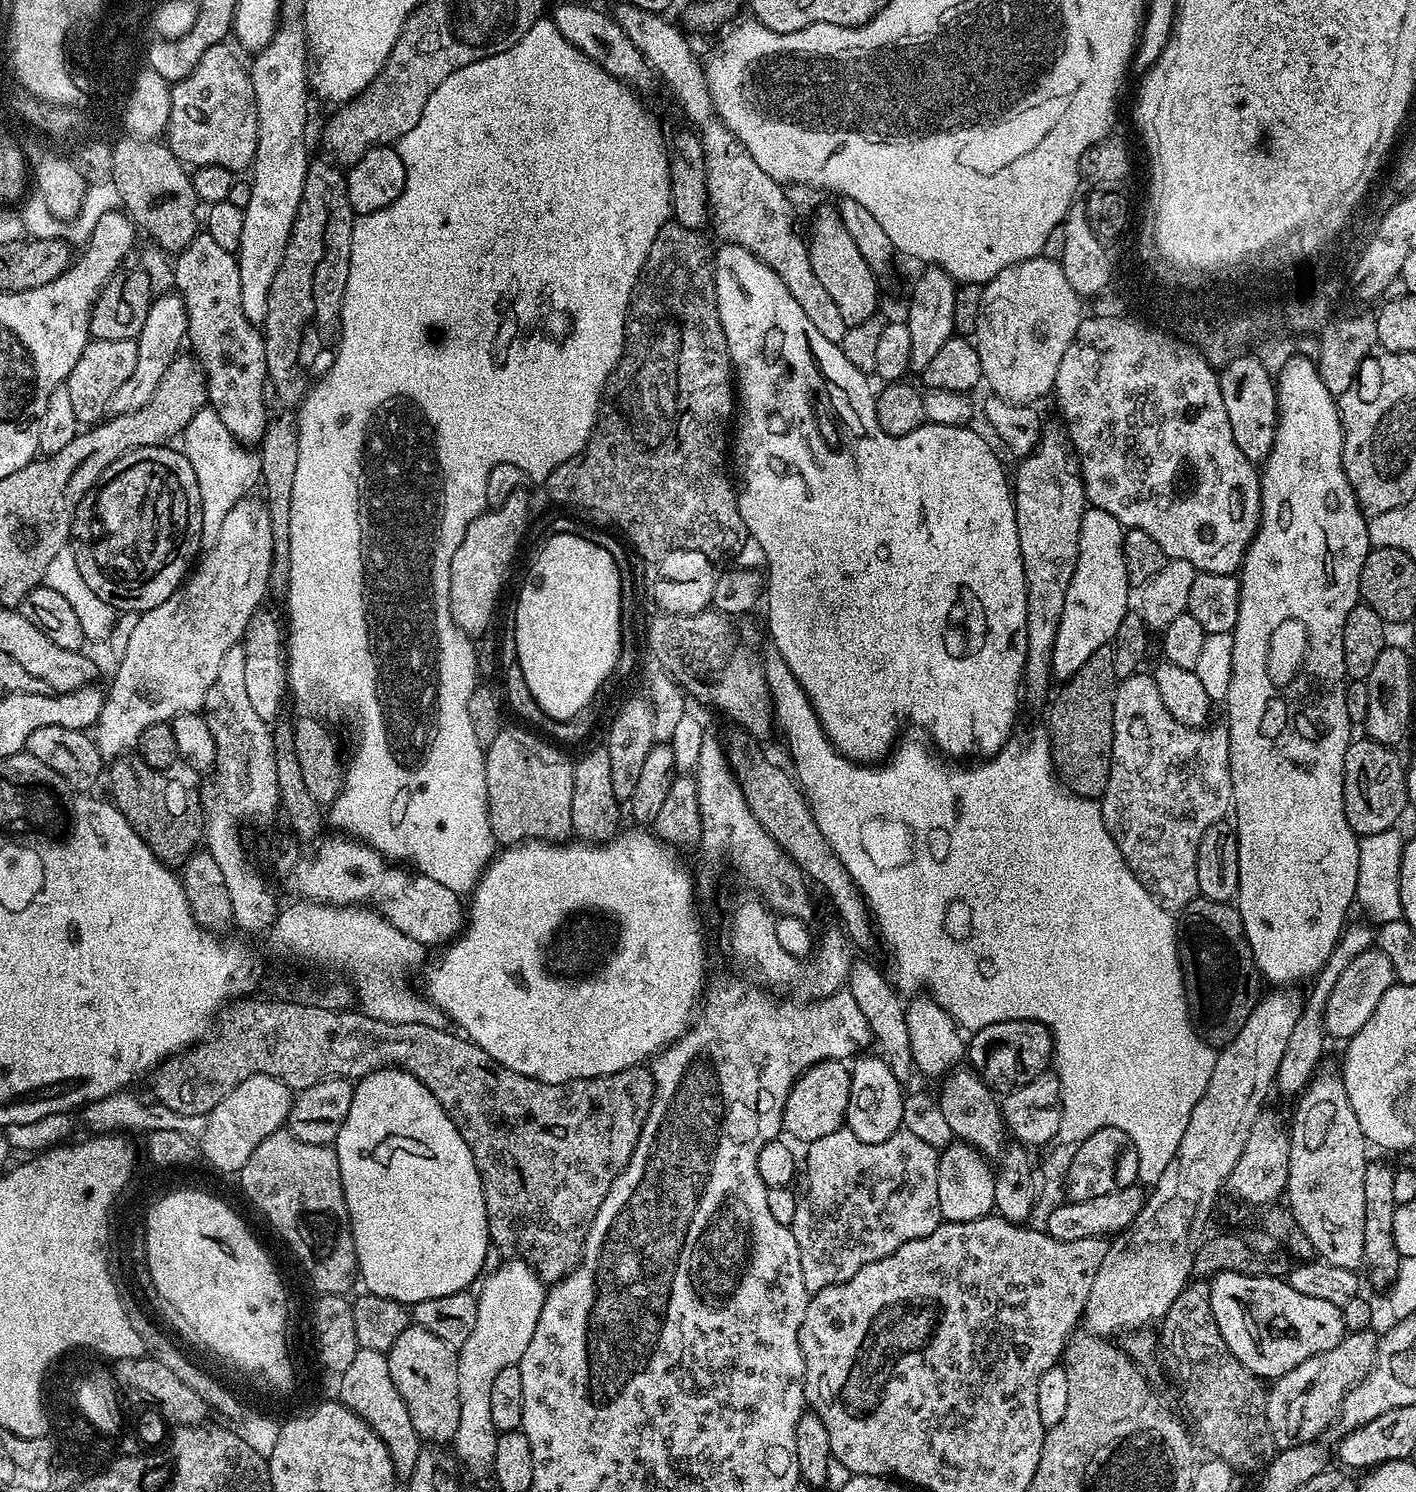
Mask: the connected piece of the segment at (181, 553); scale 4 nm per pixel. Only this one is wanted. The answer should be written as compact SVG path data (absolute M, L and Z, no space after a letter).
M146 446L122 454L106 466L96 485L76 507L70 547L76 554L78 571L86 586L90 586L102 602L114 606L120 614L141 613L162 606L170 594L179 590L201 551L201 534L202 498L190 462L183 451L176 449L175 452L172 446Z

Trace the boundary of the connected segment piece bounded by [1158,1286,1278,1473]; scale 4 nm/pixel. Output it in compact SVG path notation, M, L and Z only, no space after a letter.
M1189 1286L1174 1298L1174 1306L1164 1315L1158 1331L1158 1356L1164 1359L1164 1368L1172 1375L1174 1383L1180 1387L1180 1400L1192 1419L1191 1427L1196 1427L1195 1435L1209 1448L1213 1457L1225 1460L1237 1473L1256 1472L1267 1468L1277 1454L1277 1446L1270 1434L1270 1422L1266 1418L1266 1402L1268 1394L1261 1377L1254 1375L1234 1354L1230 1354L1230 1346L1222 1338L1218 1330L1218 1322L1214 1322L1214 1314L1210 1310L1208 1293L1203 1287Z

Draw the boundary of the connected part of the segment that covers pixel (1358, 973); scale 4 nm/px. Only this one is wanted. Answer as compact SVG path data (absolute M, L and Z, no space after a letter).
M1373 946L1358 954L1358 958L1354 958L1354 962L1350 962L1346 970L1342 970L1334 991L1330 993L1330 1002L1326 1002L1325 1033L1331 1039L1333 1036L1341 1042L1351 1040L1354 1034L1358 1034L1358 1030L1362 1030L1362 1026L1366 1026L1366 1021L1369 1020L1370 1014L1374 1014L1382 994L1386 994L1386 990L1390 990L1390 986L1395 983L1397 983L1395 966L1379 947Z

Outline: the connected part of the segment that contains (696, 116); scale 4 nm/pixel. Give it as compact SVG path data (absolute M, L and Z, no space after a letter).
M630 2L618 5L616 12L614 11L614 18L618 22L618 26L622 26L626 38L630 38L630 42L634 42L634 46L638 46L638 50L648 61L653 73L660 80L662 78L669 84L685 114L696 123L697 129L695 128L695 131L699 135L706 162L706 186L708 187L711 227L716 227L721 241L742 246L746 250L750 250L750 254L754 254L759 260L766 262L766 266L770 266L770 270L774 270L774 274L778 274L778 278L782 278L782 282L786 282L786 290L790 290L790 294L794 294L794 302L798 302L798 306L802 306L802 310L806 310L806 318L810 318L810 322L814 322L814 330L825 338L830 338L830 342L841 345L848 327L846 322L842 322L842 313L838 311L834 298L830 298L830 294L826 294L822 282L818 282L818 274L814 274L814 266L810 266L808 245L805 237L802 238L796 233L796 220L792 217L792 204L788 201L787 194L784 193L787 192L785 185L770 178L770 174L766 174L766 170L762 170L762 166L758 166L758 162L754 162L754 158L746 150L744 143L716 115L716 107L710 98L710 90L706 82L701 57L696 57L691 42L666 17L667 15L659 12L642 10Z

